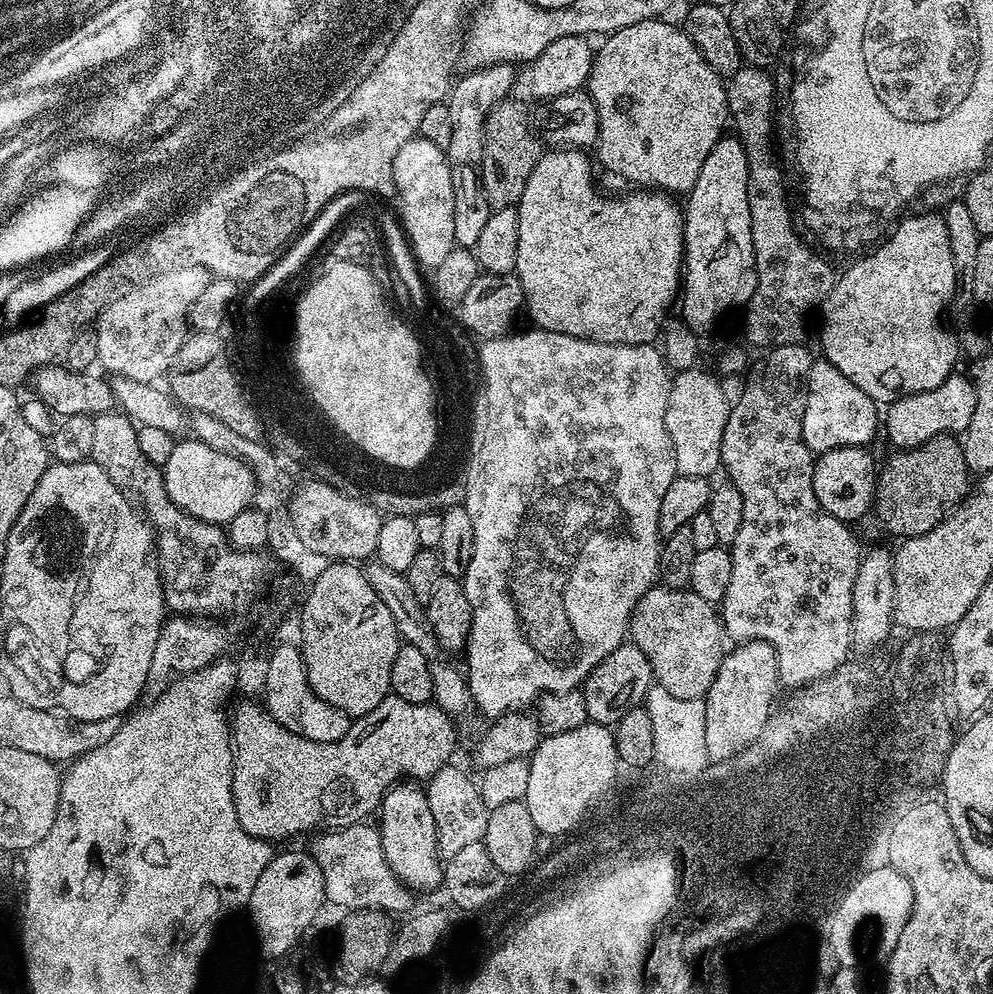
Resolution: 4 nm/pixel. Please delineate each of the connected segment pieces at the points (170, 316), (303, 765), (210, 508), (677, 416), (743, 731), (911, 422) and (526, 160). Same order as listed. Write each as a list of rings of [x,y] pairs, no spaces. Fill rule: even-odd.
[[[196,264],[172,268],[145,284],[129,287],[122,298],[106,306],[96,317],[98,338],[96,359],[105,373],[135,380],[156,382],[172,366],[172,359],[184,344],[184,315],[191,313],[196,299],[206,290],[210,273]]]
[[[389,694],[385,700],[378,702],[378,706],[374,706],[374,710],[370,710],[365,716],[357,716],[348,725],[348,733],[341,740],[334,742],[318,742],[311,740],[305,736],[300,736],[296,732],[292,732],[282,722],[278,722],[267,707],[263,703],[255,704],[252,700],[244,700],[236,708],[236,716],[234,712],[234,764],[238,769],[238,776],[244,780],[249,780],[254,787],[257,788],[256,796],[240,796],[236,802],[236,813],[240,819],[240,825],[252,836],[259,837],[260,840],[269,842],[277,842],[276,840],[284,840],[287,836],[296,836],[299,832],[312,832],[317,830],[338,829],[350,827],[352,824],[358,824],[369,819],[368,815],[375,813],[380,805],[384,802],[384,796],[394,787],[401,778],[411,778],[416,782],[427,781],[437,770],[445,767],[449,763],[448,760],[452,756],[452,751],[456,748],[456,728],[453,717],[439,707],[435,702],[430,704],[415,704],[414,702],[406,702],[402,698]]]
[[[199,438],[191,439],[177,442],[174,450],[170,450],[170,458],[162,465],[168,497],[194,518],[227,525],[243,508],[253,503],[252,495],[258,492],[256,477],[239,456],[231,456]]]
[[[695,366],[671,377],[666,402],[666,430],[670,434],[670,442],[674,442],[677,473],[711,477],[712,471],[721,467],[722,434],[726,430],[732,404],[723,386],[710,373],[699,370]]]
[[[751,640],[736,644],[720,662],[720,669],[704,700],[706,748],[709,761],[731,761],[754,743],[774,713],[772,699],[780,684],[780,659],[766,642]]]
[[[953,374],[941,385],[925,392],[912,392],[909,396],[900,396],[887,405],[888,416],[883,417],[882,424],[888,427],[888,436],[892,439],[892,448],[903,450],[916,448],[925,444],[930,438],[945,434],[962,434],[970,426],[970,418],[974,418],[974,402],[976,391],[967,375]]]
[[[509,98],[503,100],[500,104],[494,105],[486,118],[486,126],[484,127],[484,153],[480,159],[478,171],[480,173],[480,186],[484,189],[488,199],[488,207],[492,210],[515,208],[519,204],[522,198],[522,190],[526,190],[526,182],[530,179],[530,170],[534,170],[534,166],[542,155],[540,140],[536,137],[536,132],[532,129],[531,122],[528,121],[530,108],[527,108],[522,101],[516,99]]]

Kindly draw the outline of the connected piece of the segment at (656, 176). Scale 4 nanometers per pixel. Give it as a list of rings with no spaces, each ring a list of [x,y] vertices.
[[[657,18],[655,20],[643,20],[642,22],[638,22],[634,26],[626,26],[622,30],[618,30],[617,32],[611,33],[607,37],[608,40],[605,42],[601,48],[598,48],[598,51],[595,53],[594,59],[592,61],[592,73],[588,75],[588,82],[586,85],[586,91],[589,96],[592,97],[592,101],[596,104],[596,109],[598,110],[598,122],[600,123],[600,129],[598,130],[598,138],[596,139],[594,145],[594,151],[596,151],[595,159],[598,161],[600,159],[600,164],[604,168],[609,168],[612,172],[617,172],[618,175],[621,176],[624,180],[629,180],[629,185],[639,186],[644,190],[659,190],[665,194],[677,194],[676,192],[680,192],[680,194],[686,194],[689,190],[694,186],[694,181],[698,179],[698,170],[702,170],[702,162],[706,162],[706,154],[710,154],[710,150],[714,150],[714,146],[717,142],[720,141],[720,137],[725,135],[726,125],[729,123],[730,117],[728,115],[728,90],[725,84],[725,81],[722,79],[720,75],[718,75],[706,62],[706,58],[702,58],[702,54],[697,50],[694,46],[694,42],[686,33],[684,32],[683,27],[677,26],[676,28],[672,24],[667,24],[667,19]]]

